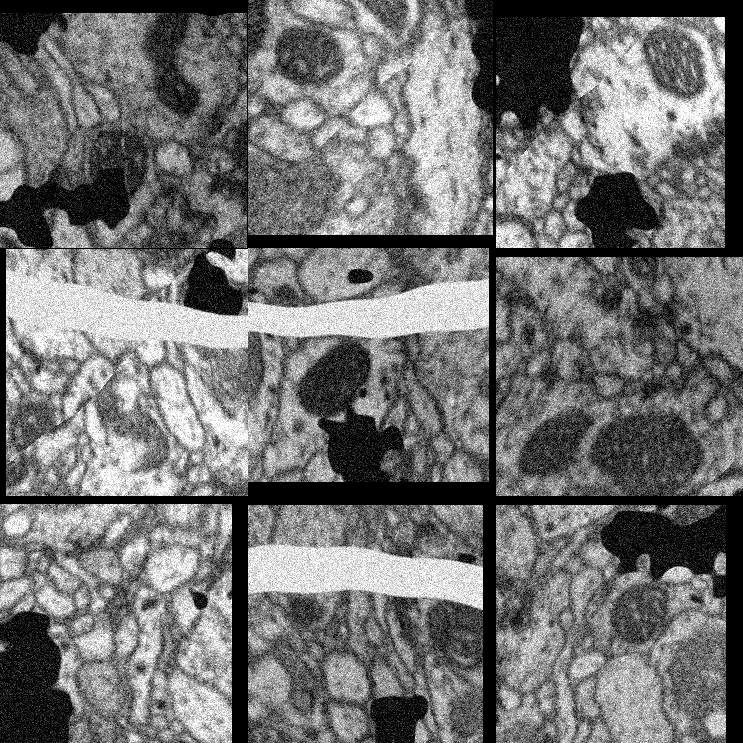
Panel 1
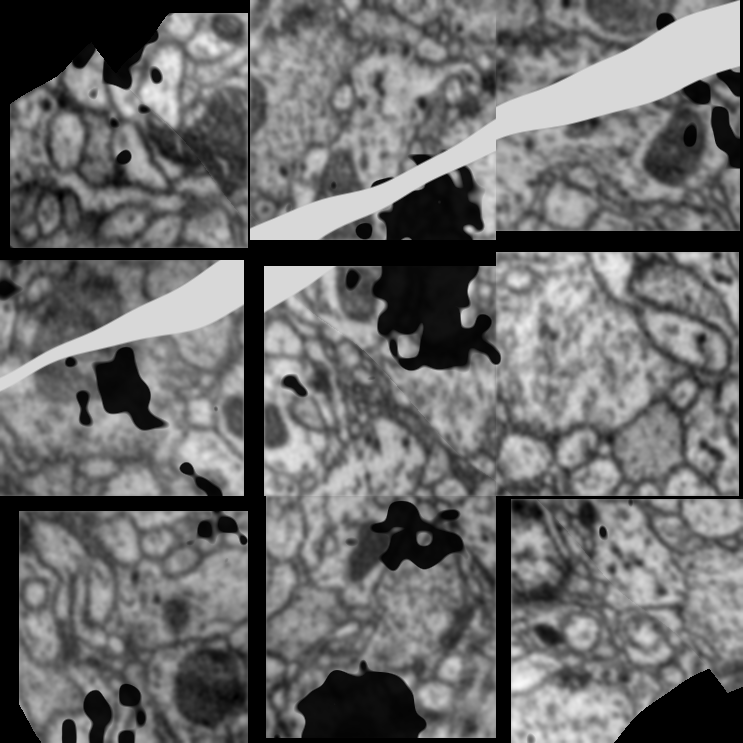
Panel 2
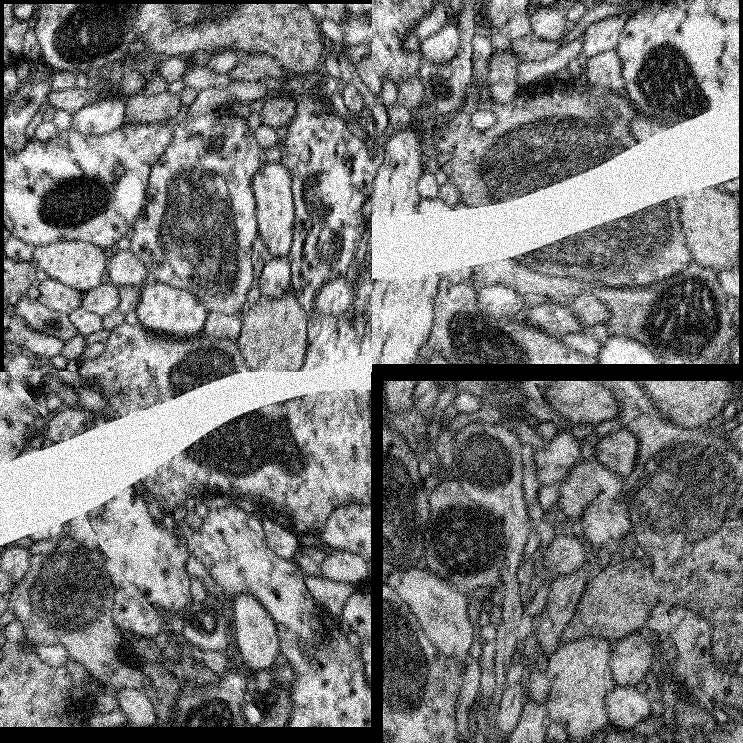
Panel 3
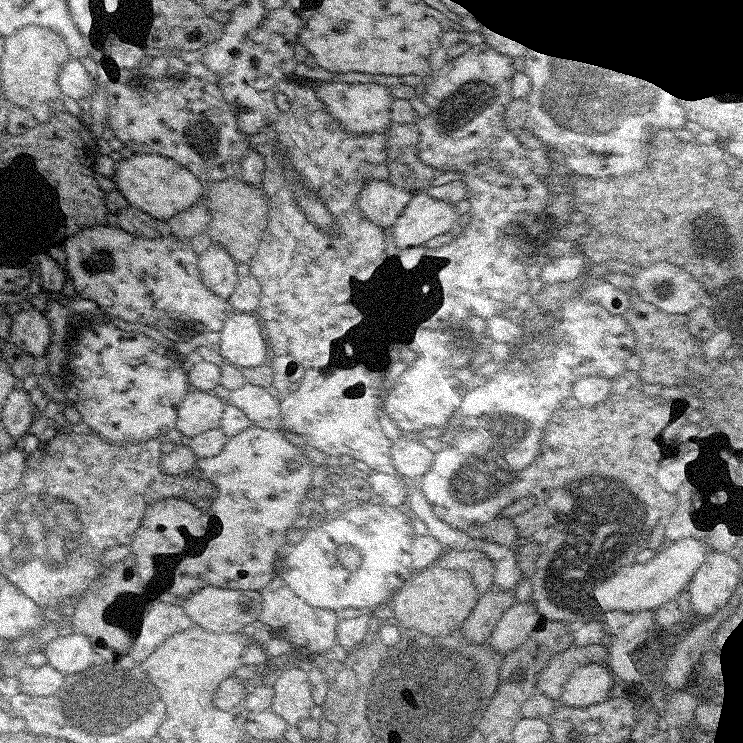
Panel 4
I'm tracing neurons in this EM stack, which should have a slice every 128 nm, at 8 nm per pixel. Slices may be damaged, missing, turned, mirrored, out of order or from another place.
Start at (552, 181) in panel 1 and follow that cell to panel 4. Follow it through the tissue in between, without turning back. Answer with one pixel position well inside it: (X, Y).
(321, 304)

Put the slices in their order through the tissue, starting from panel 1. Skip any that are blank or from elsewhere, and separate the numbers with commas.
1, 3, 4, 2

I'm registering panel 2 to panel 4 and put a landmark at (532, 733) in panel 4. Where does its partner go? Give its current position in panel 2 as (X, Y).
(46, 210)

